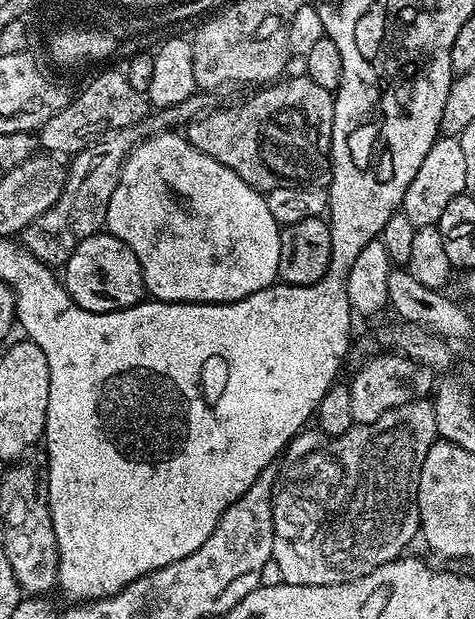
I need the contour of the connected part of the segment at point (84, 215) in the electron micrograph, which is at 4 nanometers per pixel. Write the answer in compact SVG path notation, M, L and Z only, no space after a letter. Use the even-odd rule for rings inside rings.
M116 134L111 135L111 138L120 140L120 148L116 150L114 146L102 148L106 151L106 158L100 158L102 164L98 164L98 168L90 172L90 178L77 177L77 182L74 184L72 182L47 212L22 231L24 249L49 267L55 268L56 265L59 267L67 262L72 250L83 238L89 238L91 234L101 233L105 229L104 214L108 210L110 196L120 179L121 166L118 165L118 160L125 159L122 157L122 150L126 146L131 146L129 142L126 142L126 136L124 136L124 142Z

